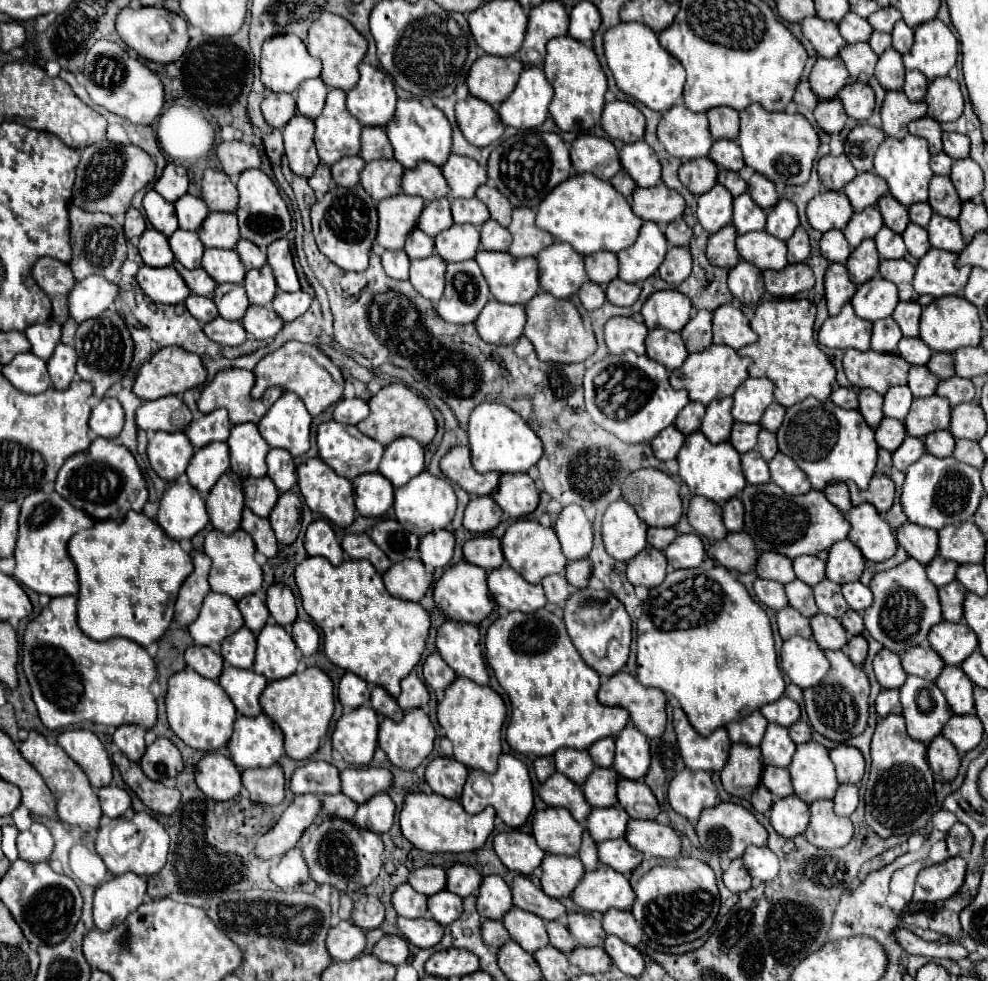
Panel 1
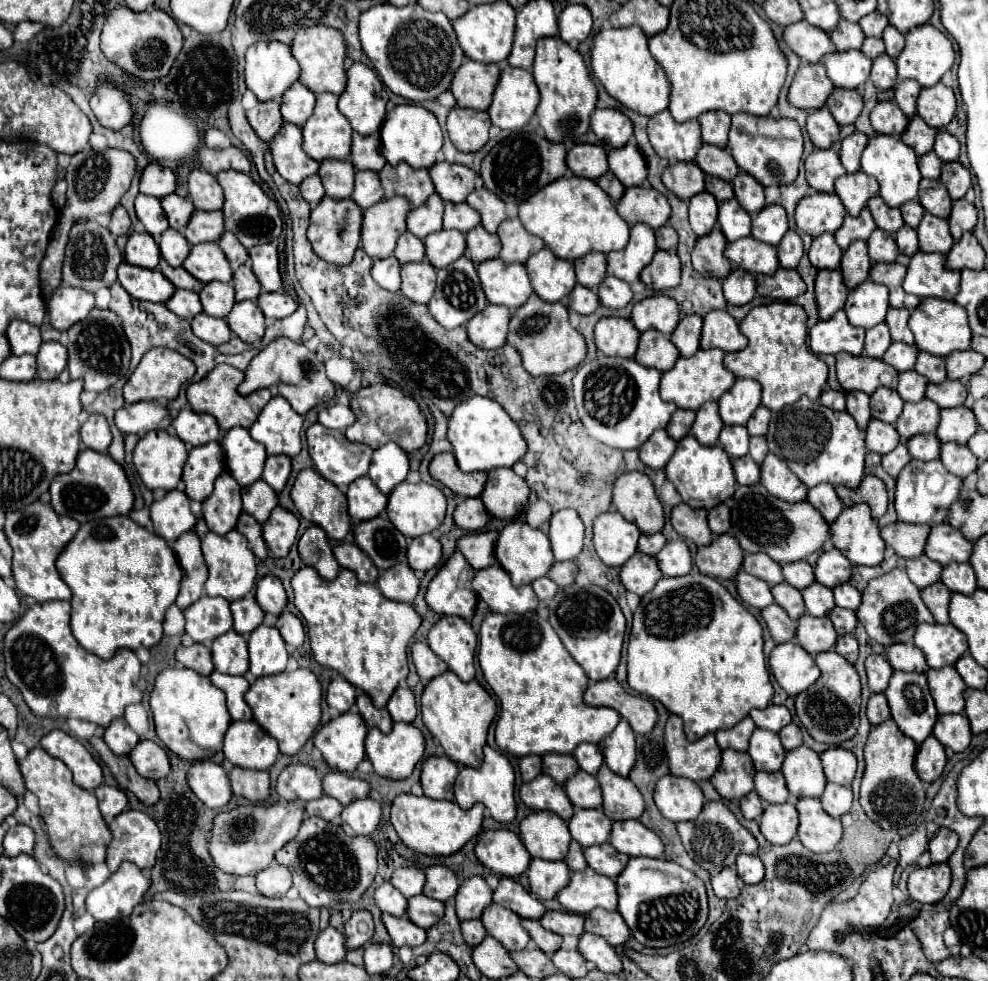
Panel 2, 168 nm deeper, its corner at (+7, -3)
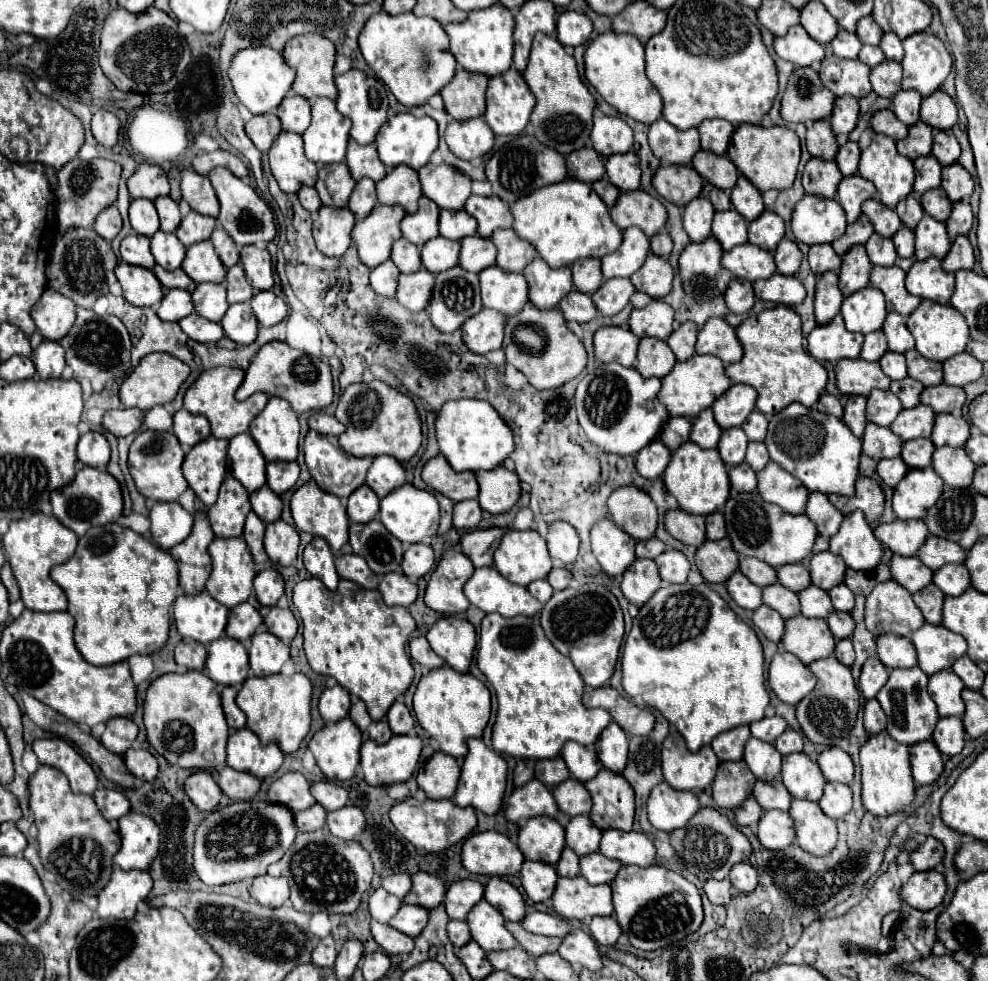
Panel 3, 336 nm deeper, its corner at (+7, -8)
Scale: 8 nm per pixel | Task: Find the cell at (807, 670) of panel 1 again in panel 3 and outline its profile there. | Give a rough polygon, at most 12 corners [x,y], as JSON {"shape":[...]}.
{"shape":[[791,653],[769,665],[769,687],[797,705],[815,687],[815,675]]}

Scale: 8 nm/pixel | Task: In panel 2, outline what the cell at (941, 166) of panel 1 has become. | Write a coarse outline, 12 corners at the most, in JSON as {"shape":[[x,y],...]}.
{"shape":[[935,152],[919,158],[923,178],[939,178],[943,162]]}

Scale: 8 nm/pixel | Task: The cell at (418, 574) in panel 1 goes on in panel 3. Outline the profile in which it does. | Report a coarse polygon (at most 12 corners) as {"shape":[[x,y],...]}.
{"shape":[[387,573],[379,593],[387,605],[409,607],[417,585],[403,573]]}

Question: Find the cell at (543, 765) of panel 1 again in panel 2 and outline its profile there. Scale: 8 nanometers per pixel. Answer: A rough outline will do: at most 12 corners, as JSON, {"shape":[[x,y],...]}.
{"shape":[[523,756],[519,770],[523,782],[541,774],[541,756]]}

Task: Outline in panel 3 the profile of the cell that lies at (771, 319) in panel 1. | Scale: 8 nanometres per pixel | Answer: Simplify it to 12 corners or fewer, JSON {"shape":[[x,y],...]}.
{"shape":[[791,307],[751,315],[737,327],[743,359],[725,367],[775,415],[813,407],[825,367],[803,349]]}

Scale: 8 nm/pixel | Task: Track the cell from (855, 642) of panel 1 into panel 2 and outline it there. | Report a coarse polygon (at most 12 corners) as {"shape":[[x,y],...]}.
{"shape":[[853,634],[839,638],[835,652],[855,664],[857,638]]}

